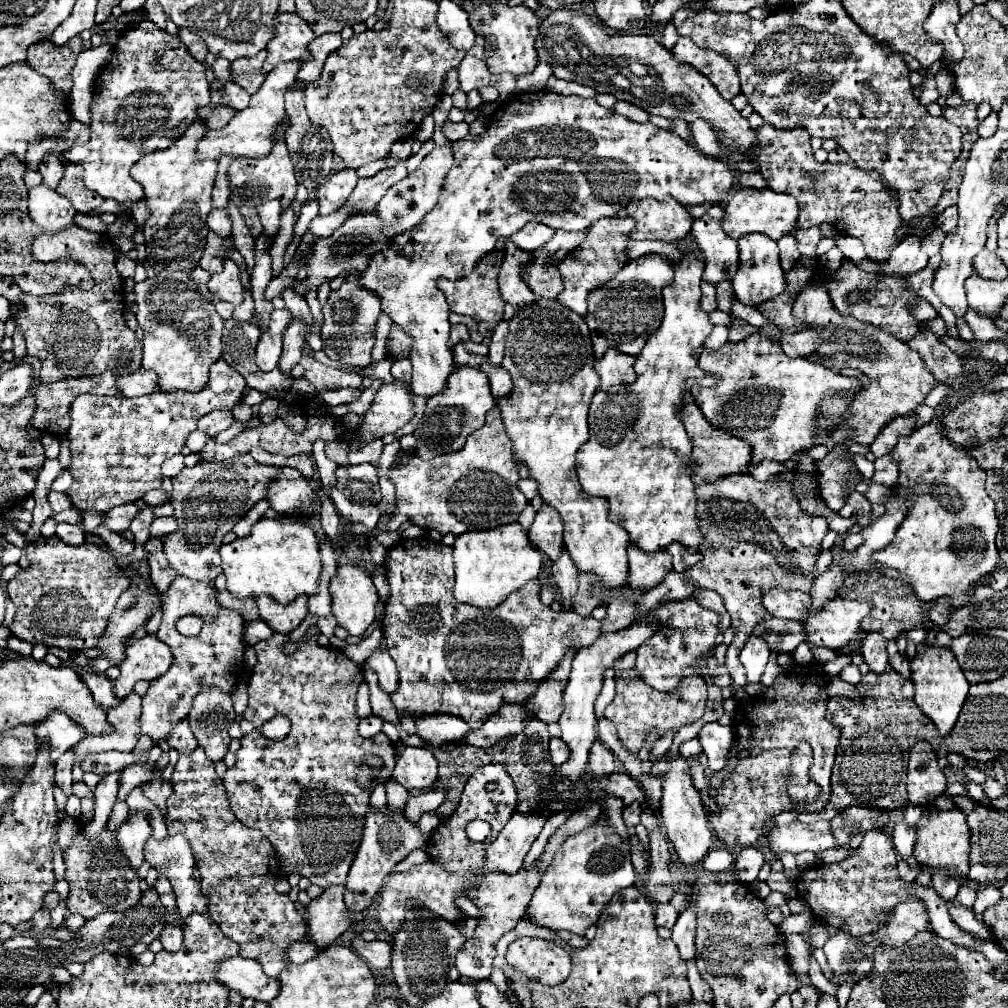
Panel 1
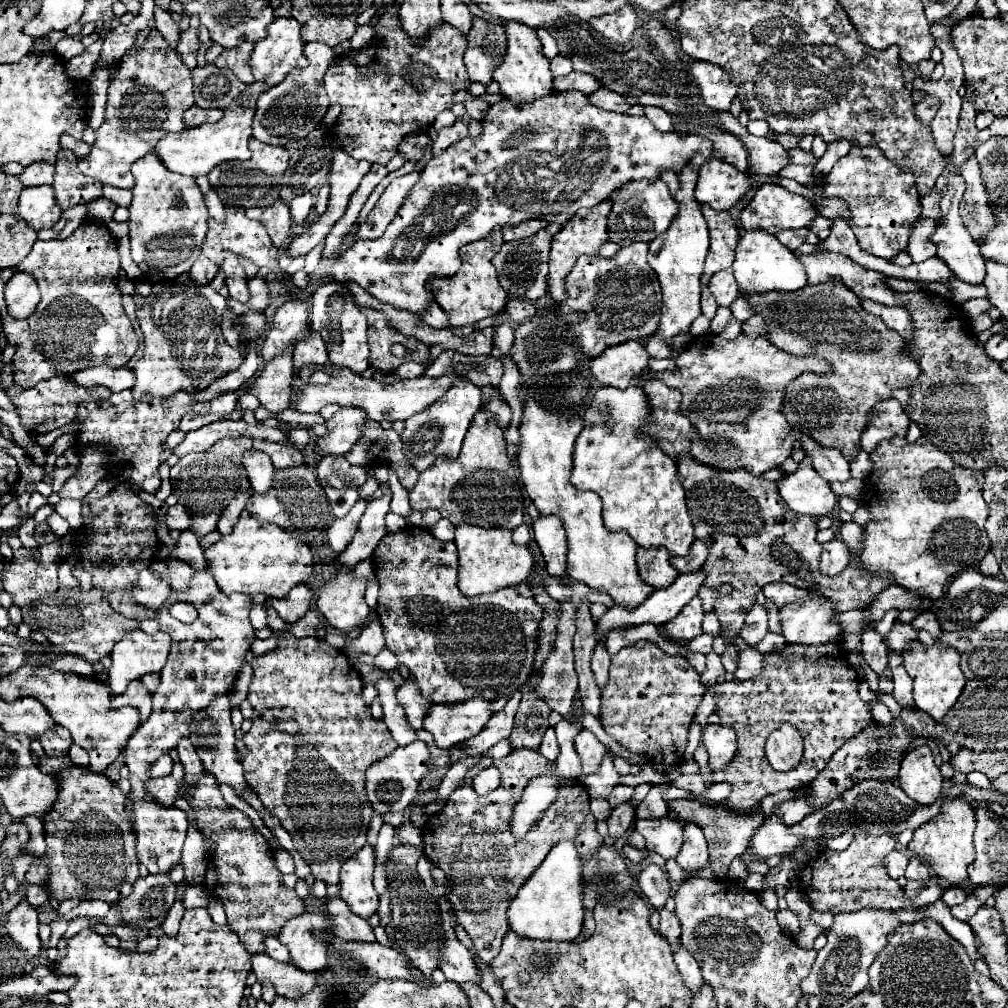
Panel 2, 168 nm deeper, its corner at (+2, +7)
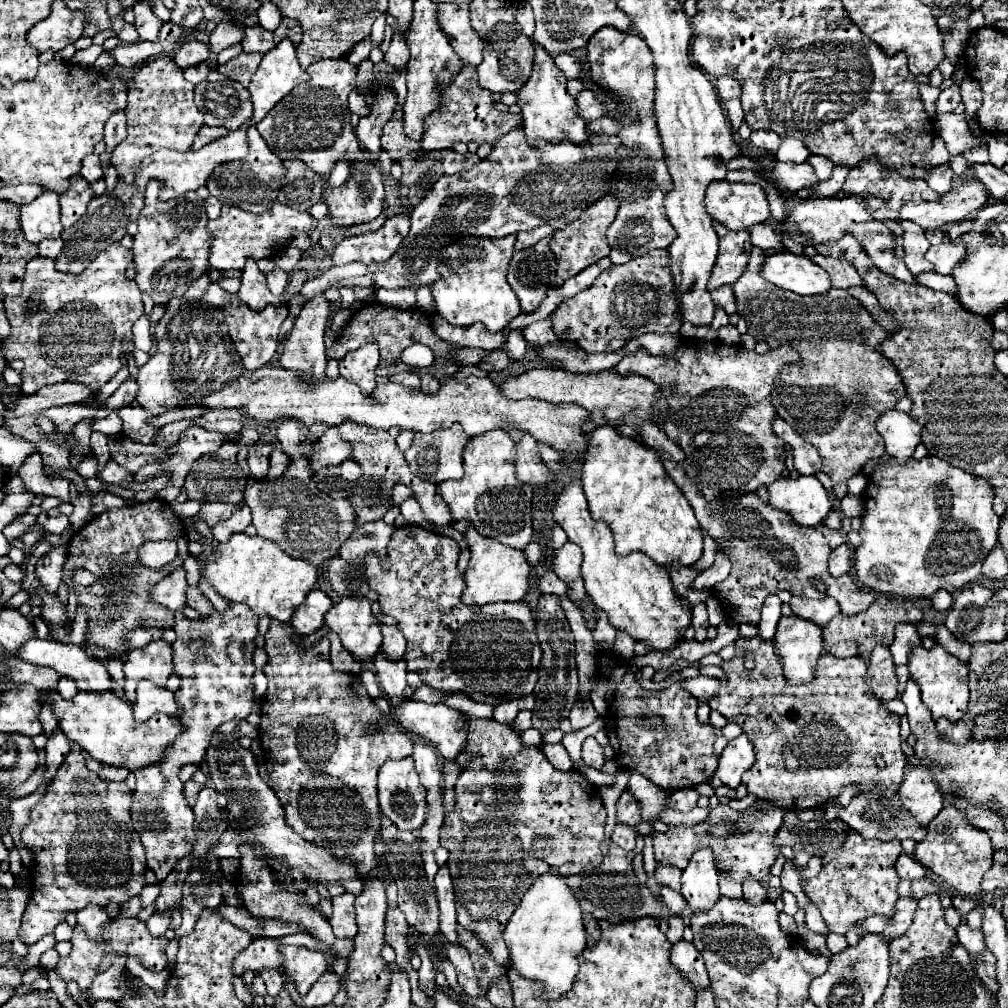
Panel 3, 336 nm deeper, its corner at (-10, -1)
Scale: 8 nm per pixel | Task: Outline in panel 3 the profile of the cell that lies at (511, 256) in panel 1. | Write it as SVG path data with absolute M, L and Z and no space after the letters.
M549 318L533 322L531 326L527 326L523 330L523 334L525 334L525 340L531 342L531 344L535 344L537 348L543 348L547 344L557 344L559 342L559 338L555 336L555 332L551 328L551 320Z

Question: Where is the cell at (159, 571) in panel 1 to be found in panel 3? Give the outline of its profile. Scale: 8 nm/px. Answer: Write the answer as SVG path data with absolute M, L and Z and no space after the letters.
M189 588L189 590L187 590L187 604L201 614L199 618L207 618L207 616L211 616L211 612L213 612L213 604L201 594L199 588Z

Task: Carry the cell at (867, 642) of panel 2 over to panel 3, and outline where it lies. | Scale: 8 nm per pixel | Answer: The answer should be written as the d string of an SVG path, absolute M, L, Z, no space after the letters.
M877 646L871 654L867 666L867 682L873 696L877 696L879 700L887 702L897 698L897 674L889 648Z

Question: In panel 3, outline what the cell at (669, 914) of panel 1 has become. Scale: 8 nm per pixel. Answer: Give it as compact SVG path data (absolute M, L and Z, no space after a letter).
M677 942L671 950L671 964L677 972L681 972L695 988L695 994L699 992L699 988L707 988L709 986L709 976L703 964L703 958L699 954L699 950L691 944L691 942Z

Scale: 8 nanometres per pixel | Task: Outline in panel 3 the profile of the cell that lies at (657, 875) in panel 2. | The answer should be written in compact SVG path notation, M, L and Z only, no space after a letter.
M669 916L669 930L667 930L667 938L671 940L671 942L675 942L675 940L681 940L683 938L683 928L685 928L685 924L683 924L683 920L681 920L681 916Z

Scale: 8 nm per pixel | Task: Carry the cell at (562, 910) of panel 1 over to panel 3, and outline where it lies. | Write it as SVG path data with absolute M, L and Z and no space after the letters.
M543 874L533 882L533 886L525 892L521 904L515 908L511 920L507 922L503 930L503 940L507 942L507 948L509 948L509 966L515 968L519 976L543 984L541 1000L559 1000L563 994L571 990L573 980L579 972L577 956L587 946L587 940L585 940L585 928L583 928L583 918L581 918L581 906L575 900L573 892L567 888L563 876Z

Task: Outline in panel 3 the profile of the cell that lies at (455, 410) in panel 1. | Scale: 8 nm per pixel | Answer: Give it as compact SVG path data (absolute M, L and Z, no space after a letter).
M451 426L449 430L435 430L429 434L415 434L413 446L405 452L405 460L411 468L411 472L419 478L431 480L433 484L439 484L449 478L463 478L463 448L469 442L469 436L459 426Z

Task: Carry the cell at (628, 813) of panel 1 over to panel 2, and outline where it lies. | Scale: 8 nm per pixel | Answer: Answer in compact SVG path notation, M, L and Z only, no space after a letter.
M623 802L623 804L615 806L609 820L607 820L609 836L621 838L625 834L625 830L633 824L633 820L635 820L635 808L629 802Z

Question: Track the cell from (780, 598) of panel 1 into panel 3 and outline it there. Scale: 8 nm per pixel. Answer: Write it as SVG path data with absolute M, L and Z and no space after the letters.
M793 596L791 598L791 610L795 616L803 618L803 620L811 620L813 624L819 624L821 628L833 618L837 616L839 604L833 598L823 598L823 600L809 600L809 598L801 598L801 596Z

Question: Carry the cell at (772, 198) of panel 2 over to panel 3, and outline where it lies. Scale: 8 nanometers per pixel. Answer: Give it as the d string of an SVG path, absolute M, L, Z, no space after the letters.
M845 196L845 198L823 198L823 200L797 200L795 210L791 210L789 218L785 218L785 226L789 230L789 234L799 242L805 244L807 240L815 240L815 242L829 242L829 240L839 240L845 234L853 234L861 248L867 252L867 256L873 260L873 264L897 278L897 280L905 280L909 284L915 284L913 274L907 270L905 262L899 260L899 256L895 256L895 240L893 240L893 232L887 228L887 224L873 220L873 216L869 214L869 210L865 208L863 200L859 200L859 196Z

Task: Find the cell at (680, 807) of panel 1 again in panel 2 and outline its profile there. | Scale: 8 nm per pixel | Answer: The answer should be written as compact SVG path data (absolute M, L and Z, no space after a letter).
M685 822L683 832L685 832L685 842L683 842L681 852L679 852L679 856L675 860L685 872L701 870L709 860L707 840L703 836L703 830L693 822Z

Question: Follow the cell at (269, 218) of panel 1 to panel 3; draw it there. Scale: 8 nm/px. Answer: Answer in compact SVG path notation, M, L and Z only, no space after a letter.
M275 202L271 210L263 214L253 214L239 210L235 206L223 206L219 218L207 222L207 230L211 232L211 248L209 248L209 264L217 270L241 270L247 258L275 258L289 242L291 232L309 232L313 228L313 218L307 212L293 210L285 204Z

